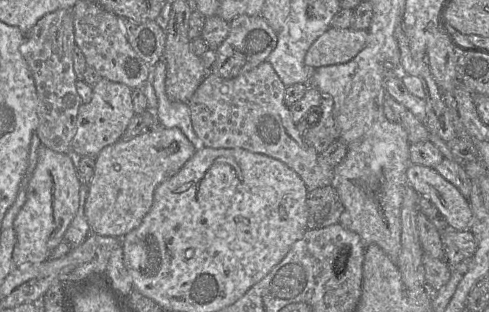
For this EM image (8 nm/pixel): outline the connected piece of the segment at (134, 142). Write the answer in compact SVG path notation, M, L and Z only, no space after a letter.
M177 127L150 128L134 138L104 147L96 157L85 215L91 233L123 238L136 229L152 207L159 184L175 175L196 149Z

